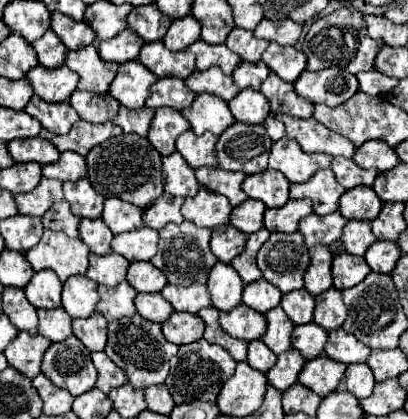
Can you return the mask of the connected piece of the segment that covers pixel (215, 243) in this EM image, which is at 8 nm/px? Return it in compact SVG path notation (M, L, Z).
M230 224L224 226L216 226L212 228L212 240L210 240L210 250L212 254L220 260L220 262L230 262L232 258L236 258L244 246L246 246L246 234L236 230Z

